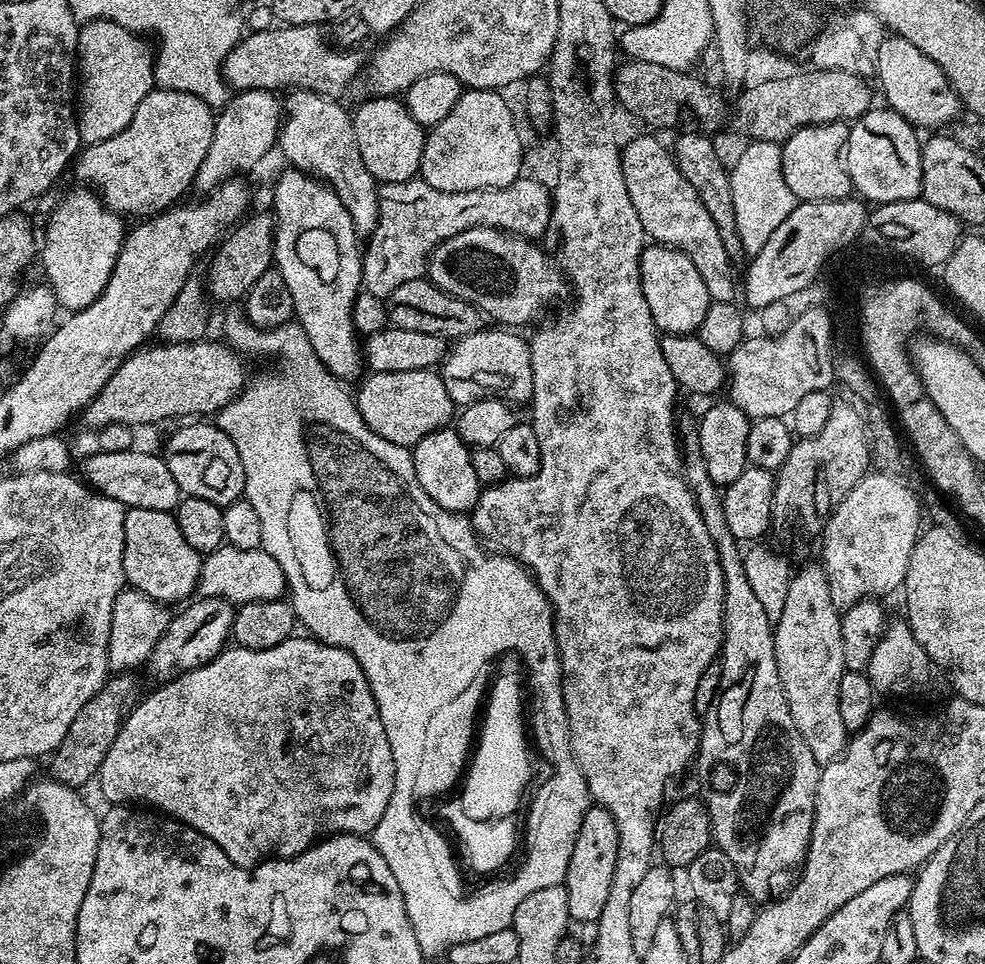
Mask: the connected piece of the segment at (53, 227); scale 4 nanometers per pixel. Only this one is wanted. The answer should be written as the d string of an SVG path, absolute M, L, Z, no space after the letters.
M76 186L73 192L61 198L48 220L44 236L42 232L42 247L38 252L39 263L44 263L44 280L61 309L80 312L106 290L106 282L110 282L110 274L124 245L126 227L123 223L120 213L106 207L91 187Z

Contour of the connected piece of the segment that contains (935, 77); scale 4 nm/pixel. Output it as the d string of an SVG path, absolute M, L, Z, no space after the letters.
M895 34L885 37L874 48L874 76L875 79L880 79L880 88L888 99L885 100L887 107L902 114L902 118L906 118L920 130L940 130L943 129L940 128L943 124L951 125L957 119L955 116L962 112L962 105L959 94L946 78L942 66L926 58L926 54L922 54L922 50L914 46L914 42L906 42L906 38Z

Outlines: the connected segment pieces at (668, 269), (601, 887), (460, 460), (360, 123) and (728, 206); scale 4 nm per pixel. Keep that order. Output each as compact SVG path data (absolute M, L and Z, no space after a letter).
M649 243L640 259L640 281L642 294L646 294L646 306L650 306L650 314L661 333L689 335L702 326L710 303L708 291L706 282L702 282L702 274L698 274L686 253L664 244Z
M589 806L586 818L578 830L578 842L574 842L574 854L570 854L570 866L563 885L566 890L566 902L570 906L570 917L580 924L595 925L596 920L606 907L606 897L610 895L610 878L614 878L614 862L618 862L618 826L605 808Z
M445 426L426 434L426 438L419 440L410 451L418 486L422 486L422 490L426 490L426 494L430 494L430 498L442 506L442 510L471 513L480 497L482 485L478 482L478 474L474 474L471 451L462 442L455 427Z
M374 96L363 101L357 112L352 116L354 138L358 138L358 154L362 154L362 162L366 162L366 170L380 184L393 184L413 179L420 171L422 150L426 130L414 118L410 118L410 110L406 110L403 99L391 96Z
M707 131L684 132L676 140L676 152L674 148L674 159L678 170L698 190L698 198L702 198L702 206L710 210L710 218L714 218L714 226L718 226L718 235L722 238L722 246L726 246L726 254L734 266L745 263L746 253L742 246L742 234L738 234L738 218L734 218L734 194L730 194L730 172L720 161L716 148Z

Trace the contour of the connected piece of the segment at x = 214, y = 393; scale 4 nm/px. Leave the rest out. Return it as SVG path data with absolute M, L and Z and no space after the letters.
M208 338L196 340L188 344L167 344L156 342L153 348L145 347L137 350L114 370L114 374L102 386L102 390L82 413L82 420L99 430L111 423L122 423L131 426L138 424L158 424L162 420L172 420L175 416L184 418L208 418L211 414L219 413L235 396L239 396L246 387L244 378L244 364L241 353L235 348L229 348L227 343L211 344Z

